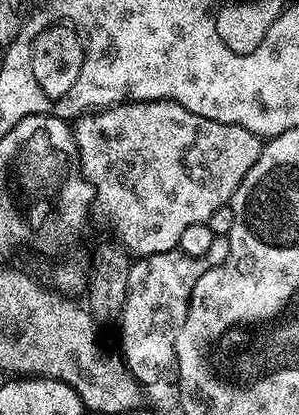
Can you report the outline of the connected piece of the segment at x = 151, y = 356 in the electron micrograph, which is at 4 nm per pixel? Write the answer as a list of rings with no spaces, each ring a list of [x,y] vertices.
[[[222,246],[209,249],[201,258],[191,258],[182,249],[145,255],[136,258],[129,269],[127,296],[124,299],[121,322],[123,321],[123,351],[121,358],[133,377],[148,392],[167,391],[179,381],[177,365],[177,333],[185,325],[189,313],[189,301],[193,285],[211,267],[223,262]]]

